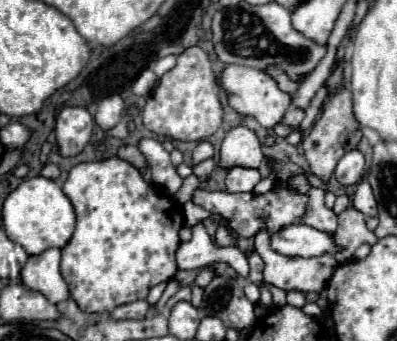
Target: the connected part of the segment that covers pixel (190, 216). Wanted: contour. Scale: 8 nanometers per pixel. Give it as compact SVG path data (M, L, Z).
M192 201L184 203L184 207L182 207L182 209L184 209L184 221L186 221L186 225L194 227L194 225L198 225L198 223L200 223L200 221L204 221L204 219L214 219L216 223L224 225L224 227L228 229L228 233L230 233L230 235L234 235L234 229L230 229L230 225L228 225L226 217L218 217L216 213L206 213L206 209L202 209L202 207L194 205Z

